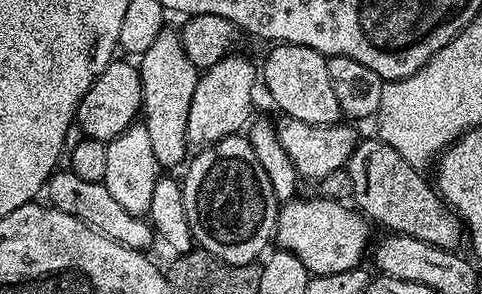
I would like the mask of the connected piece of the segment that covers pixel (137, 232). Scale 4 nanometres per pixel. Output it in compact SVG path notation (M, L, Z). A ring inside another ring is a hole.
M68 170L54 171L49 177L47 185L48 203L54 208L58 208L63 214L71 214L71 218L79 218L91 230L103 234L109 240L119 242L128 248L138 250L148 249L148 244L155 240L153 225L149 223L145 216L133 216L115 198L111 198L110 192L104 182L86 182L84 178L79 178L79 174Z

